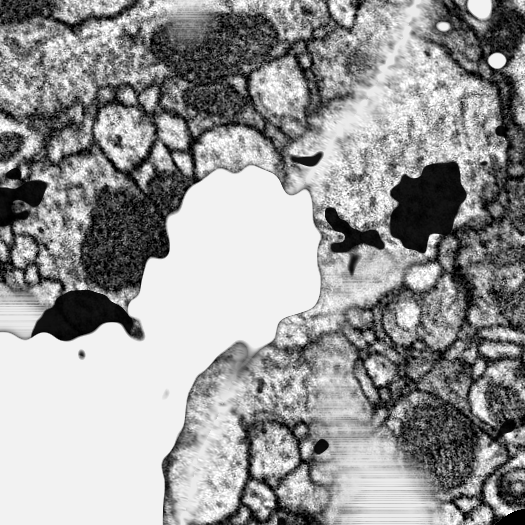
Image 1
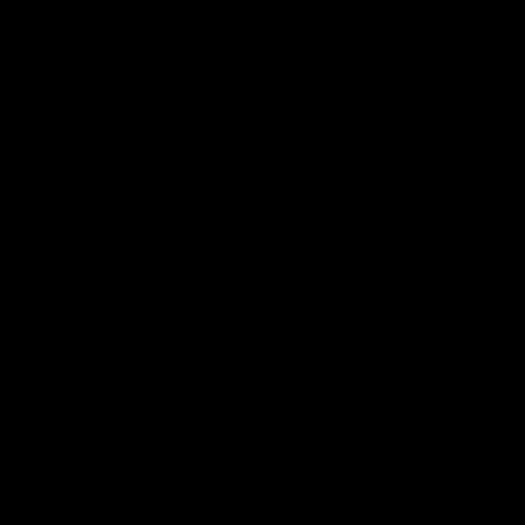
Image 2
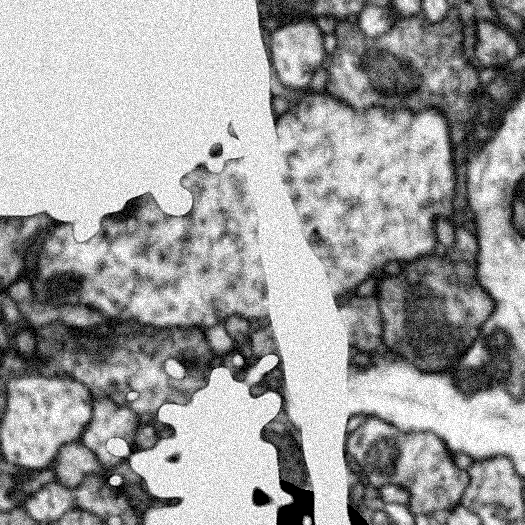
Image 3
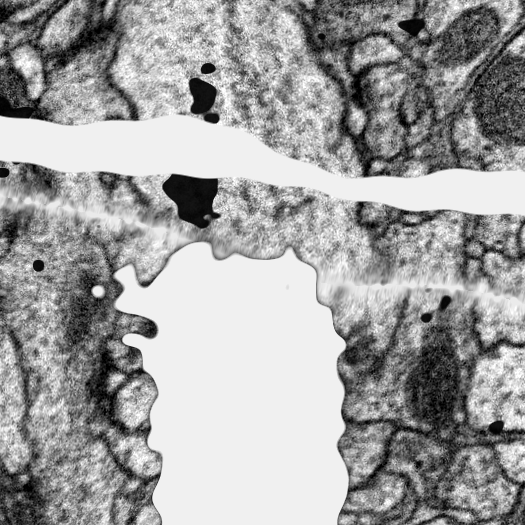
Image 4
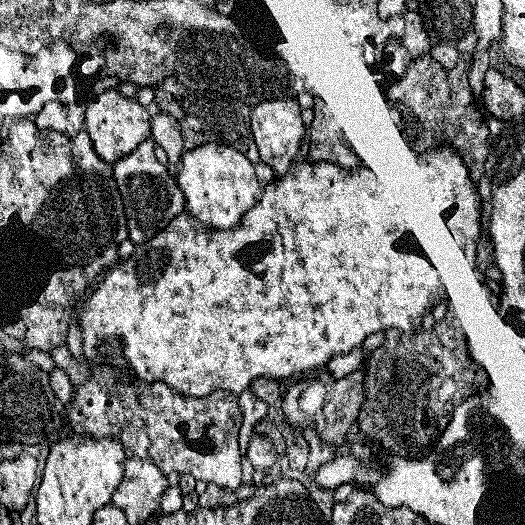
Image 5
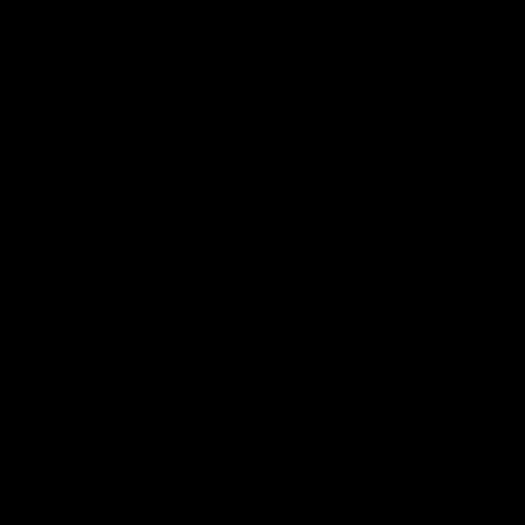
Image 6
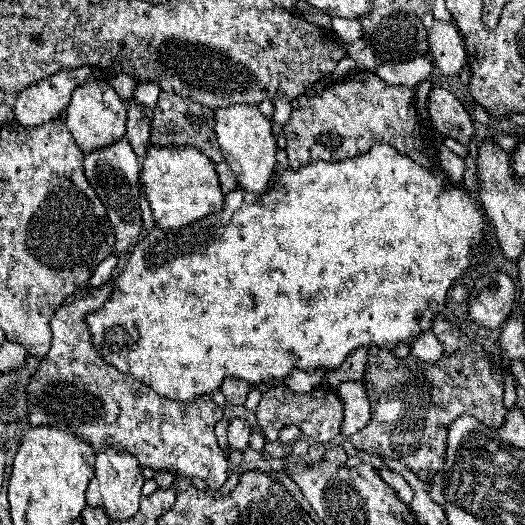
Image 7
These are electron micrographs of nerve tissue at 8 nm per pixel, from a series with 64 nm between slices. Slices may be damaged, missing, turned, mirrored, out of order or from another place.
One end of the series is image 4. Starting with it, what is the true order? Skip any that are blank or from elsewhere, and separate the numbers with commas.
4, 7, 1, 5, 3

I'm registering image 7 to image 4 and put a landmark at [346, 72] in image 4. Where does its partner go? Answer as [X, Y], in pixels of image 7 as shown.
[341, 380]

